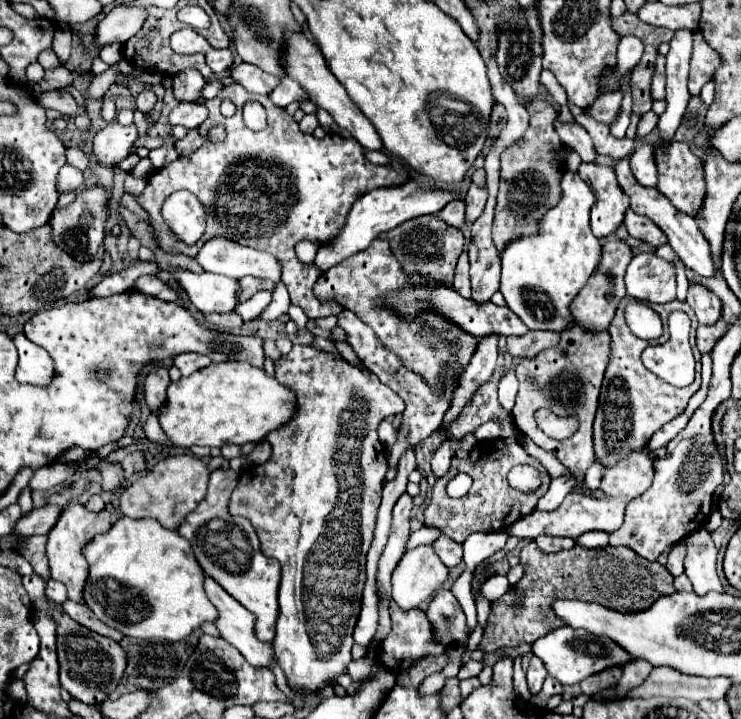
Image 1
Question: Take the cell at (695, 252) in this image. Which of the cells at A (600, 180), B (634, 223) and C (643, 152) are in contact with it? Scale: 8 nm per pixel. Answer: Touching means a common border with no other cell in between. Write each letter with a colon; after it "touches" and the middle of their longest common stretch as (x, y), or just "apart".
A: touches (620, 186)
B: touches (652, 221)
C: touches (635, 177)

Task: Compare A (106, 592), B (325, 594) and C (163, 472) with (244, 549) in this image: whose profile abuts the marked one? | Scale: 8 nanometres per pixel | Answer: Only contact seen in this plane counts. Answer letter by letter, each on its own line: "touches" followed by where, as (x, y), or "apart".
A: touches (192, 551)
B: touches (261, 552)
C: touches (199, 501)

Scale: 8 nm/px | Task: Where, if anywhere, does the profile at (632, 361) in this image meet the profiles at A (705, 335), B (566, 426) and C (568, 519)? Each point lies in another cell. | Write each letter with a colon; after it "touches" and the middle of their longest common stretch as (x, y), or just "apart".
A: touches (695, 341)
B: apart
C: touches (625, 454)

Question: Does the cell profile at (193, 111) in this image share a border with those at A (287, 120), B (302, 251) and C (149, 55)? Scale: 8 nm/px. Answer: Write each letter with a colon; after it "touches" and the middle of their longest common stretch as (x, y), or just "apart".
A: touches (207, 115)
B: apart
C: apart

